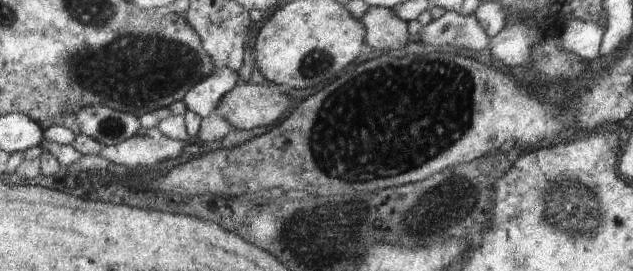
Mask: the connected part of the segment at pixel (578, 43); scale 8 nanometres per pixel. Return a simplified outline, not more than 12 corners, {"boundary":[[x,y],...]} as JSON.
{"boundary":[[572,19],[560,28],[564,50],[595,61],[606,26]]}

